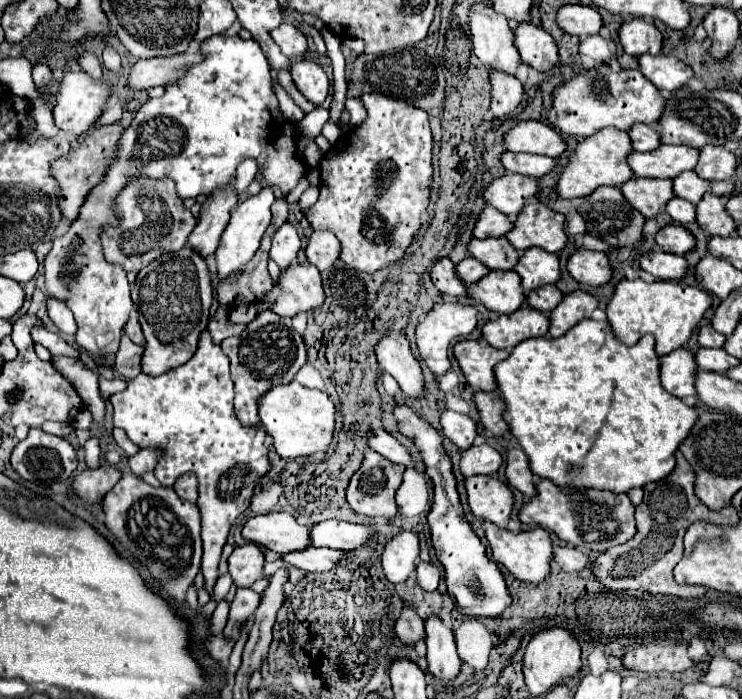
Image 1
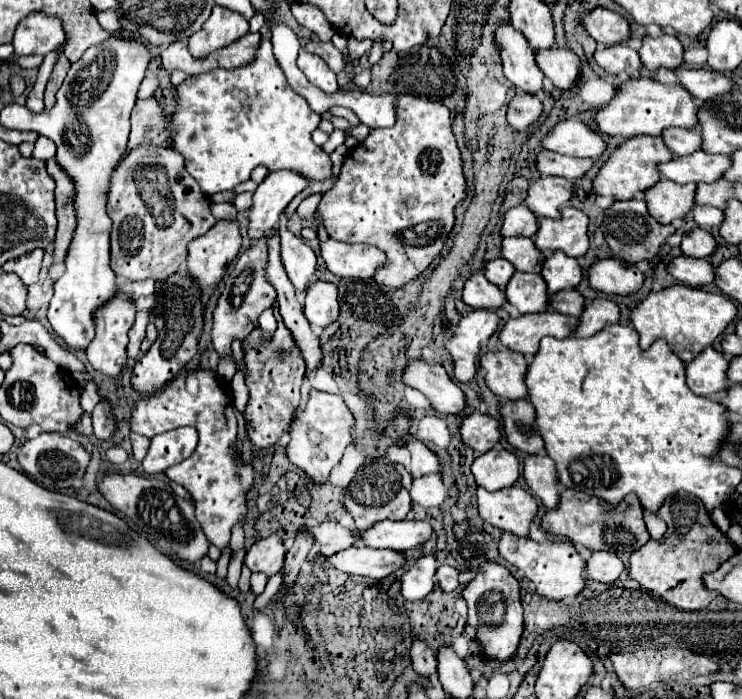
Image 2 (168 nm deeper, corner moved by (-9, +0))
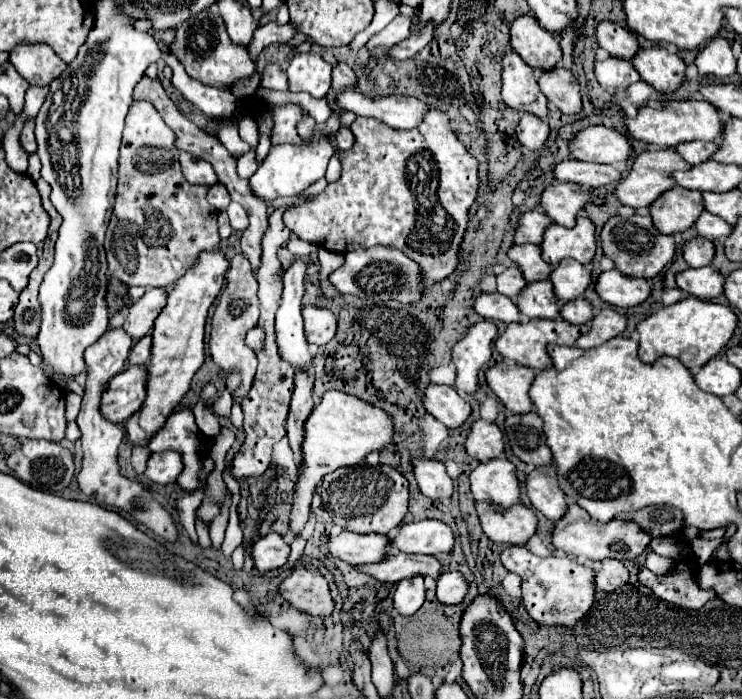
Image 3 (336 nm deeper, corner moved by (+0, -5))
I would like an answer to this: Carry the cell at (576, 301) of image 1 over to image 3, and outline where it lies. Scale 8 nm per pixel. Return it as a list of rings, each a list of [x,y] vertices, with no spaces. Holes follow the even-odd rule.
[[[602,308],[592,320],[590,320],[590,332],[582,334],[576,340],[578,348],[594,348],[600,346],[602,342],[606,342],[612,336],[618,336],[620,332],[624,332],[626,328],[626,318],[620,316],[616,310],[612,308]]]

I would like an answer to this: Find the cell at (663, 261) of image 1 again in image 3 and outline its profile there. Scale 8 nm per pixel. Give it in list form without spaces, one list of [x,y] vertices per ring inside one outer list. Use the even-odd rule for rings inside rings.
[[[704,266],[704,268],[686,268],[684,272],[676,274],[676,284],[680,290],[702,298],[702,300],[710,300],[722,294],[722,284],[724,278],[720,276],[718,270],[712,270],[712,266]]]

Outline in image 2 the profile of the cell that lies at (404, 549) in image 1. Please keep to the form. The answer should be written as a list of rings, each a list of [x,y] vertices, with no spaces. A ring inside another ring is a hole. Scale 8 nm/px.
[[[421,557],[403,575],[401,593],[407,601],[419,601],[433,589],[433,575],[437,571],[437,561],[433,557]]]

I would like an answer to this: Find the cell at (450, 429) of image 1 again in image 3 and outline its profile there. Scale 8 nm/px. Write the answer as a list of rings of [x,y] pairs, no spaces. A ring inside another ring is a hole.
[[[476,420],[464,442],[464,448],[472,458],[476,458],[480,462],[502,456],[502,452],[504,452],[502,430],[492,422]]]

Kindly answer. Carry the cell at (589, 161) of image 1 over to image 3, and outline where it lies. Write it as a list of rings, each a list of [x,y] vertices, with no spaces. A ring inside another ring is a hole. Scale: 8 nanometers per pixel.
[[[648,148],[644,150],[640,156],[636,156],[630,172],[626,174],[626,178],[622,178],[618,182],[618,186],[614,188],[614,198],[618,202],[622,202],[624,206],[632,206],[634,210],[638,208],[646,208],[648,204],[652,204],[662,192],[666,192],[668,188],[674,186],[672,182],[672,172],[674,170],[688,170],[690,164],[684,162],[676,152],[672,150],[658,150],[658,148]]]

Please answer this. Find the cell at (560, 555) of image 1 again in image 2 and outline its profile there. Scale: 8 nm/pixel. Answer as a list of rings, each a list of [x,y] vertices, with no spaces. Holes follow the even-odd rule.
[[[595,551],[587,561],[587,575],[599,583],[613,583],[623,573],[623,561],[609,551]]]

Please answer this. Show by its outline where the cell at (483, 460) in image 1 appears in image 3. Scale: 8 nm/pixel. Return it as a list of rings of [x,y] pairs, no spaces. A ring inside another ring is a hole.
[[[494,458],[480,462],[470,472],[470,488],[476,500],[508,508],[520,502],[520,482],[516,478],[516,468],[506,458]]]

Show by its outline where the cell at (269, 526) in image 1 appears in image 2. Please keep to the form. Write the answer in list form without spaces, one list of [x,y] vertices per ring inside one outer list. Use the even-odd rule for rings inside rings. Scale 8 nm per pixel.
[[[325,521],[317,527],[309,527],[309,533],[313,533],[315,541],[321,543],[321,555],[329,557],[331,553],[339,553],[343,549],[359,545],[359,535],[351,527],[343,527],[335,521]]]

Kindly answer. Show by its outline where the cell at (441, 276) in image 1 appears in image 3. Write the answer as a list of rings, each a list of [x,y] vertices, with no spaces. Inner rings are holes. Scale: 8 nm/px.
[[[498,292],[478,294],[472,308],[476,314],[480,314],[482,318],[488,318],[488,320],[500,320],[504,324],[520,322],[520,312],[518,312],[516,304]]]

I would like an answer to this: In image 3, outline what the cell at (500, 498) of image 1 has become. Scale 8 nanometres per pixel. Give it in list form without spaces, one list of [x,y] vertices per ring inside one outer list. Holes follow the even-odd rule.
[[[476,502],[480,526],[492,542],[526,544],[536,532],[536,514],[524,504],[514,504],[506,510],[488,502]]]

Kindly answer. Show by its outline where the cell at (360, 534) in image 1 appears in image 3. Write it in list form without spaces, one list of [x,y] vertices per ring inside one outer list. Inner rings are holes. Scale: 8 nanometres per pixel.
[[[420,520],[400,526],[400,532],[390,540],[390,550],[408,554],[438,554],[452,552],[454,534],[440,520]]]

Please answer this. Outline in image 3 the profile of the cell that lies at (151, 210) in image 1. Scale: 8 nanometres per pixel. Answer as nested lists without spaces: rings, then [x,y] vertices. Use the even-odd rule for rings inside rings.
[[[134,102],[126,116],[124,138],[118,160],[118,188],[116,204],[106,232],[106,256],[108,276],[128,286],[166,286],[176,282],[196,260],[202,250],[218,248],[220,236],[216,226],[218,210],[206,202],[206,186],[192,186],[180,174],[178,150],[174,146],[174,134],[164,124],[156,108],[148,102]]]

